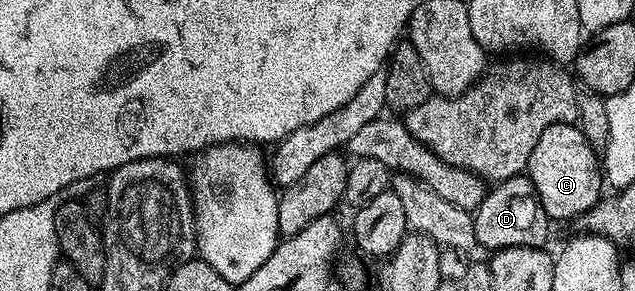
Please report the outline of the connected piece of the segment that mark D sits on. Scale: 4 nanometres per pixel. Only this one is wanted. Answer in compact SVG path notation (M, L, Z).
M523 173L495 183L472 214L472 223L477 247L485 246L488 252L495 252L515 246L543 247L548 238L550 219L536 195L534 184L528 179L527 173Z

